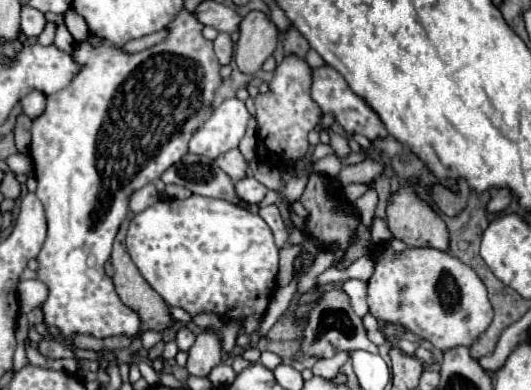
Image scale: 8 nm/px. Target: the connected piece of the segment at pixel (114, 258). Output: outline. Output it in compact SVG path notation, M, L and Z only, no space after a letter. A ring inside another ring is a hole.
M125 220L119 228L119 234L115 238L115 244L113 244L113 254L111 254L111 262L113 262L113 268L115 268L115 276L113 276L113 282L115 282L115 290L119 294L119 298L123 300L125 306L129 306L133 312L139 314L141 318L141 324L145 330L157 330L157 332L163 332L165 328L173 326L175 320L169 312L169 306L165 304L165 300L145 282L145 278L139 274L137 266L131 262L127 250L125 250L125 234L127 234L127 226L129 226L129 220Z

